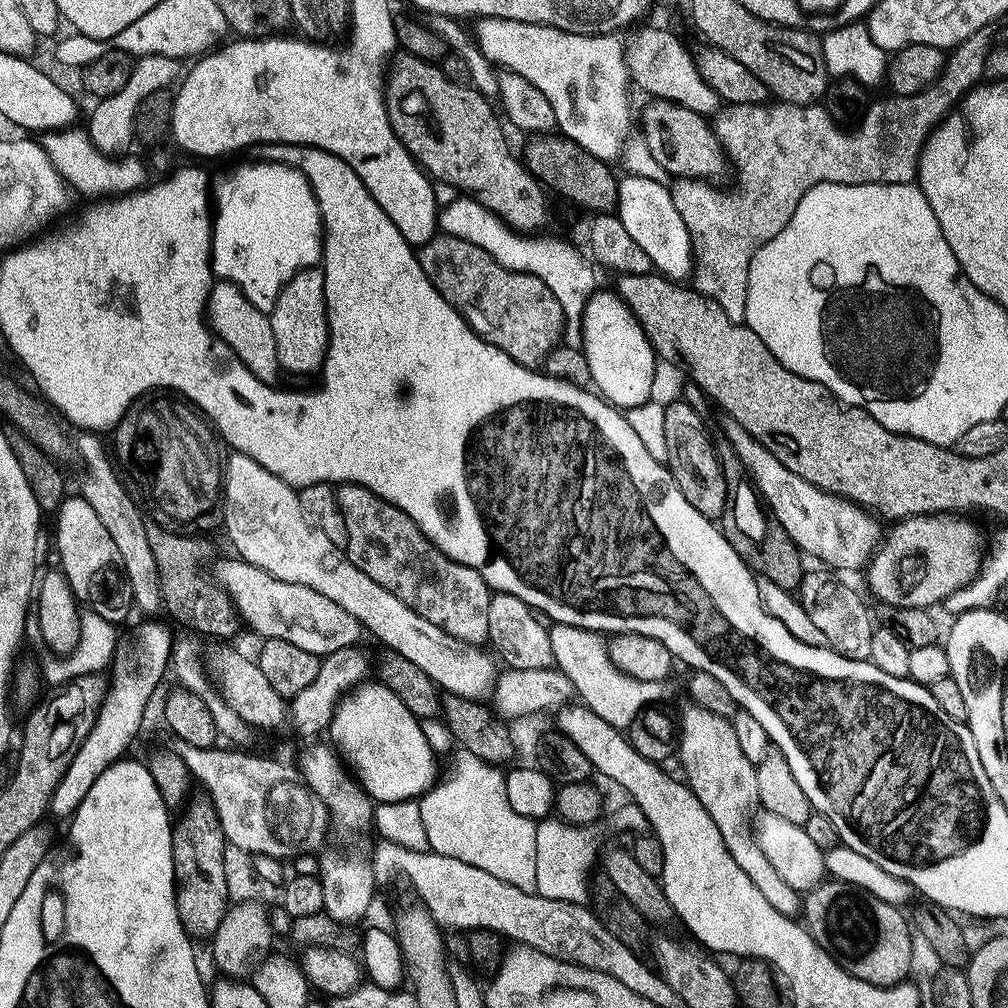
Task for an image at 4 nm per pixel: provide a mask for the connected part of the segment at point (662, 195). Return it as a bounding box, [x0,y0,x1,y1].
[615,175,694,282]

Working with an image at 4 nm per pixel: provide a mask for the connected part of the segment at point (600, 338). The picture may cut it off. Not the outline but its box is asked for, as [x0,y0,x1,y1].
[581,289,658,410]

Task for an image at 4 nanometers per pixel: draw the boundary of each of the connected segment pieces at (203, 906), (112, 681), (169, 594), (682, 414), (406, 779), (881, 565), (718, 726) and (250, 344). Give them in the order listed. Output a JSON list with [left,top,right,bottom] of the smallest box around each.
[[172,799,230,940],[51,620,172,818],[148,526,242,641],[664,398,727,521],[329,682,438,803],[866,514,982,609],[678,706,802,917],[200,280,304,396]]

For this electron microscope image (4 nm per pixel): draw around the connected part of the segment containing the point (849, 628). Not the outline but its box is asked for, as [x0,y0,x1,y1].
[796,569,875,660]

